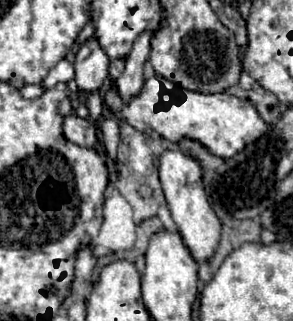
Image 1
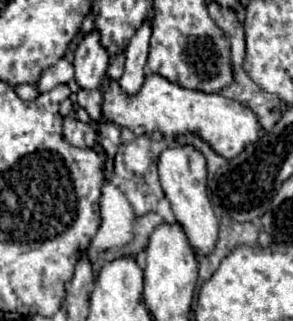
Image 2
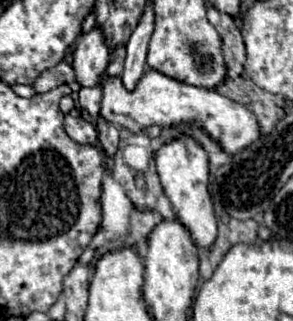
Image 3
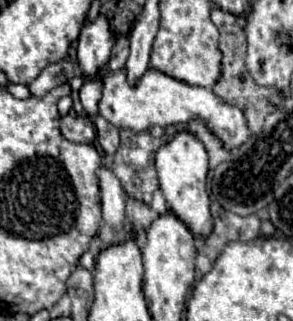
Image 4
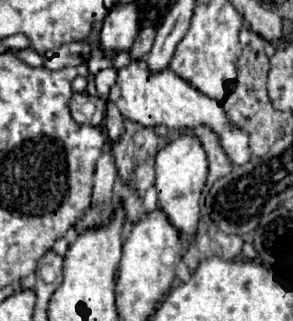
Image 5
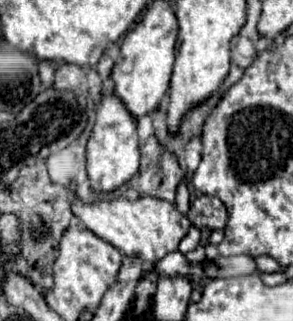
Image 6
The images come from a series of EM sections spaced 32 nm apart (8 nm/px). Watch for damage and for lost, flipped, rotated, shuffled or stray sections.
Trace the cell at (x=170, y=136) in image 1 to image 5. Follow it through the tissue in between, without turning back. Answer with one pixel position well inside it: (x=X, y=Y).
(x=144, y=97)

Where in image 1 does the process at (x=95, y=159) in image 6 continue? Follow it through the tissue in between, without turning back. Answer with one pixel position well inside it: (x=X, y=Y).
(x=182, y=176)

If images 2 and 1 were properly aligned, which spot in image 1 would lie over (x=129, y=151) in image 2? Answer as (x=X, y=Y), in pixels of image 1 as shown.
(x=128, y=148)

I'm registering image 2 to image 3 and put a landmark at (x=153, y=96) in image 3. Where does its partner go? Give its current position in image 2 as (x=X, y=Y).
(x=154, y=99)

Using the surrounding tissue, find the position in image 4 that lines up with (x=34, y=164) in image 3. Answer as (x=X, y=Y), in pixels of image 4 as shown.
(x=29, y=166)

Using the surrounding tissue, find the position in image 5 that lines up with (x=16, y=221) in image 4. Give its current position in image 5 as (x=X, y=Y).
(x=4, y=194)

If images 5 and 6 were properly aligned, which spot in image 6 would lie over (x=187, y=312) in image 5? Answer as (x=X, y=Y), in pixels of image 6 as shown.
(x=109, y=9)

